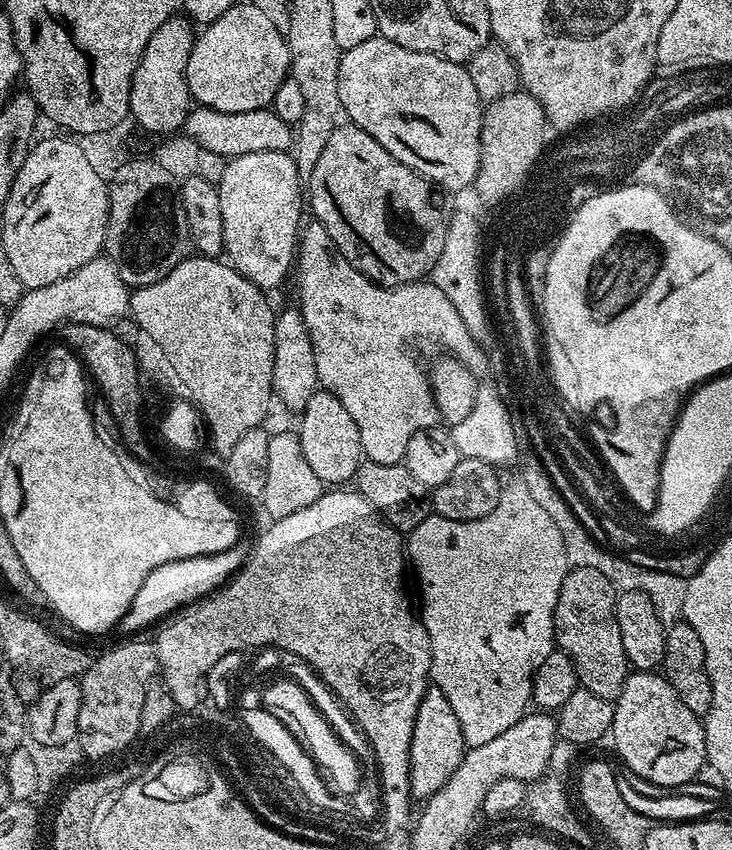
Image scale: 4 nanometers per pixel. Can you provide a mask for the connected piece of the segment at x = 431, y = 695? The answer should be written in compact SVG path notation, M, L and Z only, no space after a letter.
M429 687L418 706L410 742L410 786L413 797L427 798L435 795L454 774L454 770L458 770L465 751L462 730L458 726L458 718L454 718L450 702L446 702L446 694L442 694L440 688Z

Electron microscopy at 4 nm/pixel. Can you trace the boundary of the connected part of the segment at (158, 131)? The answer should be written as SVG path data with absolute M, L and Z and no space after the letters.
M177 14L162 22L162 26L154 30L150 42L146 42L146 50L142 50L142 58L134 70L128 107L131 119L136 119L142 131L168 138L187 125L194 101L186 82L186 62L190 62L190 50L196 37L192 21Z

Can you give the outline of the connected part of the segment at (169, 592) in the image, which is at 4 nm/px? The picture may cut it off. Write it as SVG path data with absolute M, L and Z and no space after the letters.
M241 540L230 550L223 551L222 554L180 559L166 563L165 566L156 567L142 582L141 589L138 590L130 604L130 610L120 620L119 631L128 632L124 634L139 633L136 631L150 625L162 616L167 617L179 611L185 604L190 604L212 591L216 591L243 567L251 555L251 549L251 545L247 545L247 541Z

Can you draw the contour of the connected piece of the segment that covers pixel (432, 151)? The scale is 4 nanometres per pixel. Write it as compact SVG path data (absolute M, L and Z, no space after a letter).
M377 34L362 42L362 46L354 46L342 53L337 76L345 117L366 130L366 134L370 134L370 138L378 141L398 162L425 176L437 189L448 194L475 185L480 169L480 127L485 105L478 90L474 90L474 82L470 82L470 74L463 63L434 52L406 50L406 46L398 46L398 42Z

